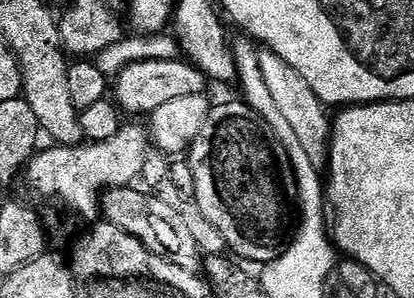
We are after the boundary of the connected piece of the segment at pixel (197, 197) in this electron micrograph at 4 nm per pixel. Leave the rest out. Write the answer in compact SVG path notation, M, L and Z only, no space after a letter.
M216 103L209 118L205 118L205 126L201 126L201 134L197 134L193 142L189 153L195 183L193 201L200 208L201 214L213 226L217 226L228 249L235 251L234 255L240 261L252 260L258 266L266 266L281 258L281 254L285 254L295 241L295 232L299 228L297 182L287 151L276 141L275 133L248 104L238 103Z

